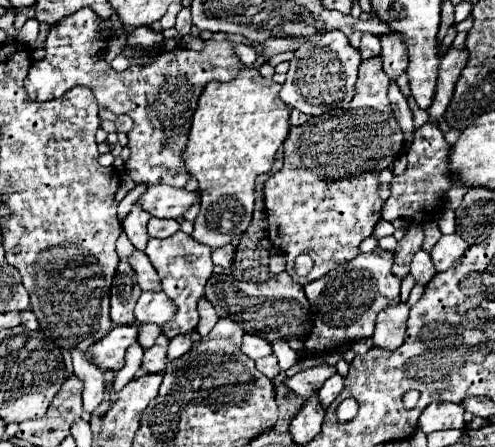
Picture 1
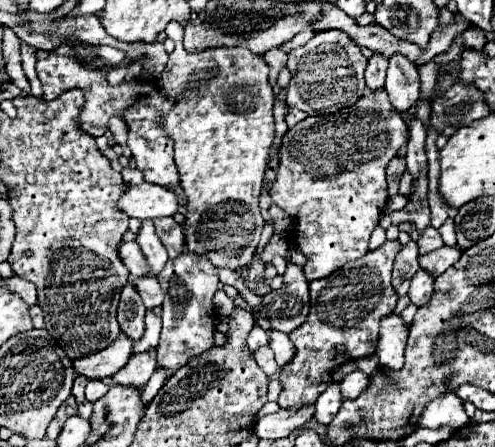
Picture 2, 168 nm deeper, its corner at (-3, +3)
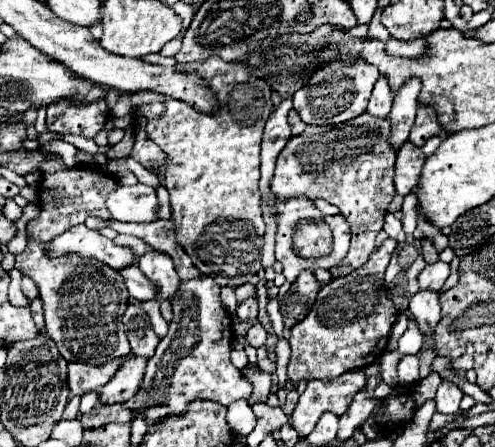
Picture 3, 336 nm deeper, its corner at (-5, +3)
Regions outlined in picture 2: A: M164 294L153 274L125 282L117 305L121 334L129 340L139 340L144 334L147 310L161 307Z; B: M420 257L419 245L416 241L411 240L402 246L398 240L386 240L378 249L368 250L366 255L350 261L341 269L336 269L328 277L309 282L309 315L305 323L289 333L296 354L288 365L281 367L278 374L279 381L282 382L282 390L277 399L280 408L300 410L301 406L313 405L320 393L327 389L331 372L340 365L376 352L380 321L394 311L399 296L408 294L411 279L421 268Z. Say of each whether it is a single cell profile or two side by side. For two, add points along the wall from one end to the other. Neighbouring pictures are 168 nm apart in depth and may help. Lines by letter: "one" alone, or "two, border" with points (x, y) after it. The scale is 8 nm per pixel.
A: two, border (132, 279), (133, 285), (147, 309)
B: two, border (403, 246), (395, 255), (391, 273), (391, 285), (398, 296)

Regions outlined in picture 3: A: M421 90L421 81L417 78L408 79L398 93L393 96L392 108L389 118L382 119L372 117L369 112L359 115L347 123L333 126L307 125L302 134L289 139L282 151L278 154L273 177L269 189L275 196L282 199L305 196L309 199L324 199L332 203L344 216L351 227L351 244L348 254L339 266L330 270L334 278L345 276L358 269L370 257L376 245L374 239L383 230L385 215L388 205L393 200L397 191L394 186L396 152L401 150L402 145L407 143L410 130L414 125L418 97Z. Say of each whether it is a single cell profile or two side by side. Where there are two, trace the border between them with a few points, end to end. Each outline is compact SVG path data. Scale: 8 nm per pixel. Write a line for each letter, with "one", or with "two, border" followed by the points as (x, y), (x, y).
A: two, border (389, 118), (390, 131), (388, 142), (395, 152)

